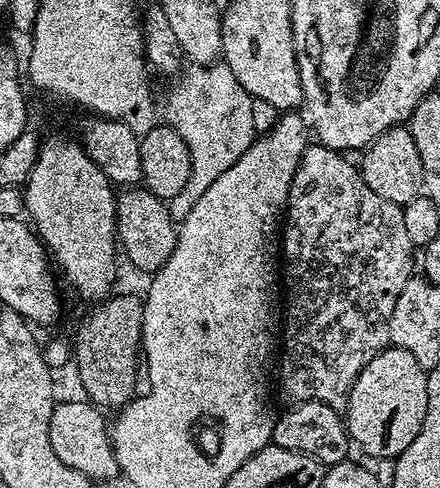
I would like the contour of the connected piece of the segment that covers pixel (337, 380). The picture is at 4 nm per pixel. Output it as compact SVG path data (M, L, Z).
M309 145L304 151L304 156L300 159L300 164L298 169L294 173L292 178L292 184L288 190L288 202L286 204L286 210L282 215L282 291L288 294L288 308L283 308L282 311L282 331L284 327L284 339L282 335L282 346L278 351L278 375L280 371L280 387L284 390L284 395L293 404L305 403L306 401L322 401L326 405L340 409L347 404L348 394L350 389L354 385L354 381L358 377L358 373L362 373L362 369L368 364L373 357L376 356L379 351L383 351L385 347L389 346L388 334L390 333L390 313L394 313L394 304L398 301L398 293L402 293L402 289L406 289L406 281L413 278L414 271L412 271L412 254L414 254L414 248L412 242L410 241L410 236L406 233L406 217L404 216L404 208L399 203L391 203L386 201L386 197L378 197L378 193L374 193L374 189L370 189L370 185L366 185L363 174L351 163L351 158L345 157L339 151L331 151L328 147L321 147L319 145Z

